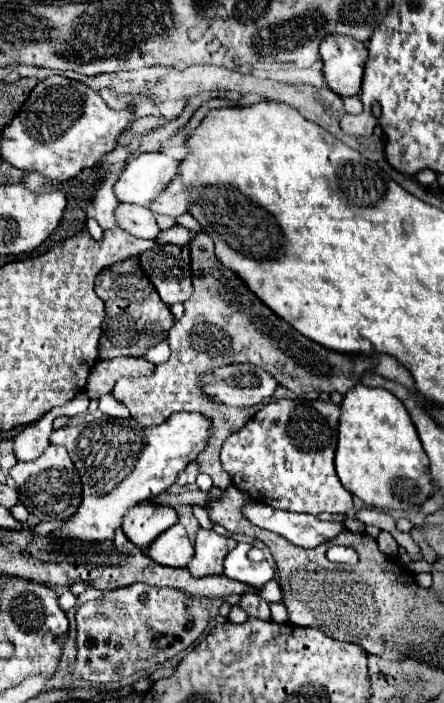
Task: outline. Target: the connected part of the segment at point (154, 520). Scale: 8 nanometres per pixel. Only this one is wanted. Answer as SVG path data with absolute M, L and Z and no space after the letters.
M146 502L138 504L124 516L122 530L136 546L146 548L156 536L160 536L174 522L178 522L178 516L172 506Z

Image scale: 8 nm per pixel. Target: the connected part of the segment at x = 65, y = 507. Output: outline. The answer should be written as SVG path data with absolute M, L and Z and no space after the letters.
M48 446L36 460L16 462L10 468L10 476L18 486L18 502L24 504L38 520L68 520L80 506L80 476L64 446Z

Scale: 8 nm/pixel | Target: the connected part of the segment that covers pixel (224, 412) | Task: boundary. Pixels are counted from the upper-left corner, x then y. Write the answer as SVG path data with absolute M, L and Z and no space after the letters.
M198 232L190 244L190 262L192 262L192 284L194 294L184 302L184 316L174 322L168 342L172 354L168 362L158 364L156 372L146 378L122 378L116 382L112 392L118 402L122 402L134 420L144 426L154 426L166 422L176 412L202 412L212 420L214 432L208 438L206 450L196 458L200 472L212 476L214 486L228 488L232 484L228 472L220 466L220 448L224 440L240 430L254 414L244 408L230 408L208 400L198 384L198 376L216 366L250 362L270 372L280 386L302 396L310 390L314 392L340 392L342 396L360 382L366 372L380 374L388 380L400 382L402 386L414 386L410 372L388 354L342 354L328 350L318 342L296 332L288 322L278 318L266 304L262 304L246 284L230 270L226 270L216 254L212 238L204 232Z

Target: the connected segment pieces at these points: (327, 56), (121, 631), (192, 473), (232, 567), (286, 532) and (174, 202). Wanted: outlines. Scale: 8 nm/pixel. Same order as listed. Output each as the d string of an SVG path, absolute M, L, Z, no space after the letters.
M330 34L320 44L320 58L324 62L324 82L332 92L342 98L360 92L368 58L368 50L362 42L350 36Z
M130 584L124 588L116 588L106 592L100 600L86 602L76 612L78 624L78 658L72 666L74 676L80 680L90 680L92 684L118 682L124 678L132 678L138 672L154 670L156 664L170 660L172 656L186 650L208 626L210 614L206 606L194 602L182 590L174 588L158 588L150 584Z
M190 462L188 464L188 468L180 474L180 478L176 480L176 484L180 484L180 486L186 486L186 484L192 484L192 482L196 482L196 476L198 476L200 472L198 472L198 466L194 464L194 462Z
M240 542L224 560L224 574L230 580L248 584L252 588L260 588L264 586L268 580L274 578L274 568L262 560L262 562L252 562L248 560L248 550L252 546L246 542Z
M250 502L242 506L242 514L246 520L250 520L254 526L260 526L264 530L276 532L290 540L296 546L302 548L316 548L318 544L332 540L336 534L344 530L340 522L322 522L316 516L310 514L298 514L298 512L282 512L276 508L270 508L266 504Z
M178 176L166 186L166 190L162 190L162 194L158 194L154 198L154 204L150 204L150 210L154 214L164 214L164 216L180 216L186 212L186 208L190 206L188 194L186 194L186 186L178 180Z

